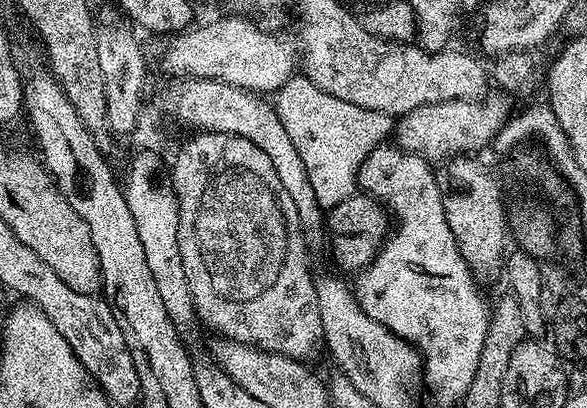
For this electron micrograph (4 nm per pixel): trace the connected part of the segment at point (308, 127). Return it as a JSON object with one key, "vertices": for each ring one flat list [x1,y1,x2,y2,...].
{"vertices":[[305,74,297,75,287,75,284,86,276,93,278,117,304,161,312,188,318,188,316,198,322,196,318,204,324,210,331,210,337,206,334,200,342,203,359,191,358,171,364,158,379,144,391,139,396,120,383,112,352,106,352,102,340,102,340,98,332,98,332,94,324,94]]}

